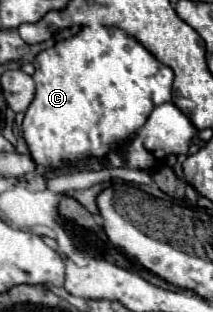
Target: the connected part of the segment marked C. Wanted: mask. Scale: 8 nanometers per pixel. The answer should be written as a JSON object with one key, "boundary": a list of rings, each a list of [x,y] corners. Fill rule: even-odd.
{"boundary":[[[83,26],[75,36],[59,40],[53,48],[40,52],[33,65],[37,68],[33,74],[37,92],[23,120],[23,138],[37,162],[37,176],[29,182],[29,190],[45,190],[45,172],[57,170],[65,160],[105,156],[111,146],[119,144],[143,126],[153,106],[171,102],[171,68],[161,64],[143,44],[121,28]]]}

